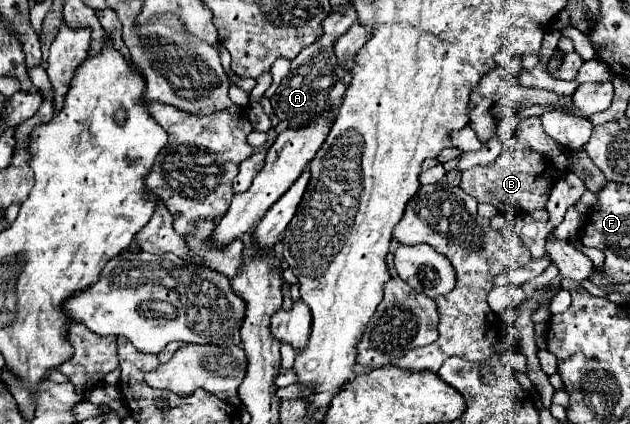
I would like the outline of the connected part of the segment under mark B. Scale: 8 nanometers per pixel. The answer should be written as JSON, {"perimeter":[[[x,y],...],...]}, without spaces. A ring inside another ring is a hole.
{"perimeter":[[[529,117],[525,119],[521,125],[519,125],[519,131],[517,131],[517,137],[513,139],[513,143],[501,151],[499,159],[493,163],[493,165],[487,165],[487,167],[473,167],[473,169],[467,169],[463,171],[463,177],[461,177],[461,189],[475,197],[479,203],[491,203],[497,207],[497,211],[515,211],[515,213],[531,213],[535,209],[545,209],[547,205],[547,197],[549,197],[549,191],[547,187],[551,187],[549,179],[543,175],[543,171],[539,169],[539,165],[535,163],[545,163],[545,157],[549,157],[549,151],[553,149],[563,149],[561,145],[557,145],[555,141],[551,141],[541,123],[539,123],[539,117]]]}

